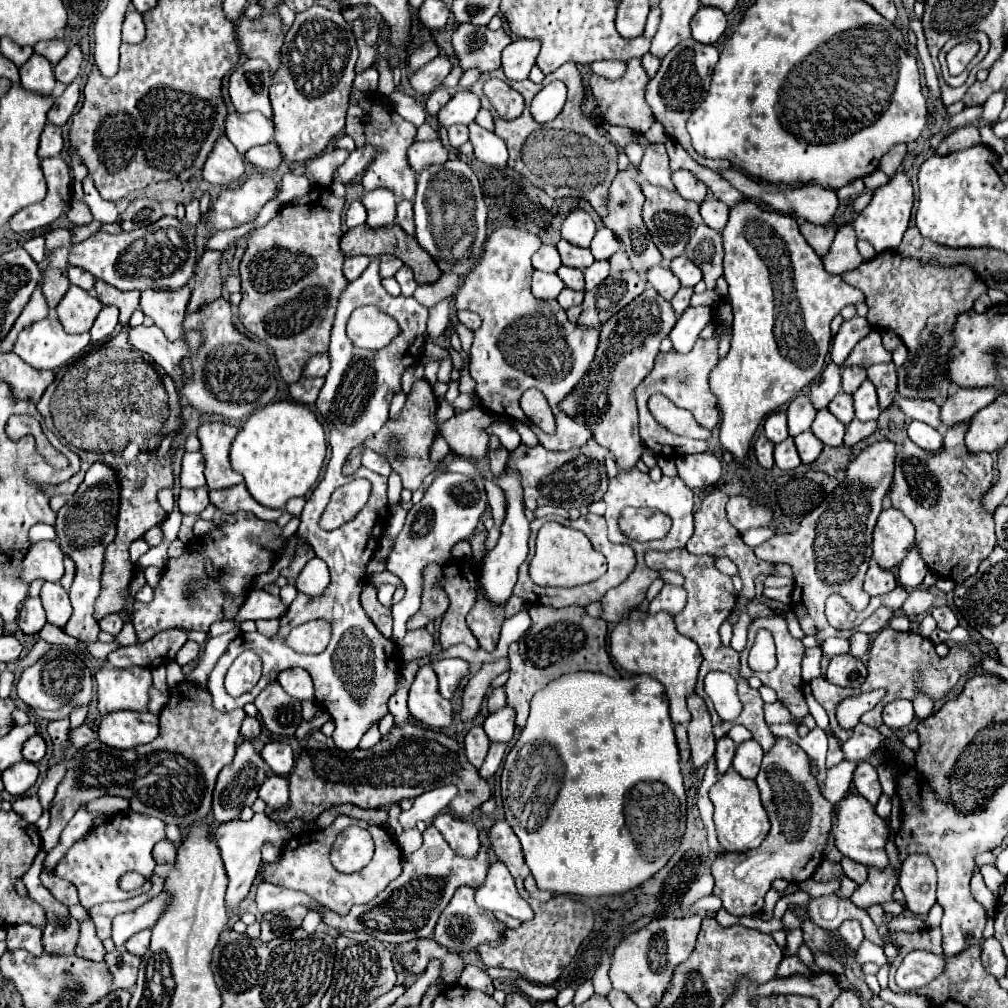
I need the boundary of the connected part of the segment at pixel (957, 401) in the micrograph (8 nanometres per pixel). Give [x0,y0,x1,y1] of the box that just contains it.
[941,387,999,427]

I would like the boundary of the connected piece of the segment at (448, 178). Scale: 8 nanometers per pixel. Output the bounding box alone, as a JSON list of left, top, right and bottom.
[415,159,487,277]

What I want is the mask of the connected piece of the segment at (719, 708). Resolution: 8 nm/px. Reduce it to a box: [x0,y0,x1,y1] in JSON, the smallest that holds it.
[705,671,742,721]

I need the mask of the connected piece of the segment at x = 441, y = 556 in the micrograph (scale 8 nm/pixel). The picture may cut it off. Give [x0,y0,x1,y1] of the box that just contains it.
[387,473,487,641]

